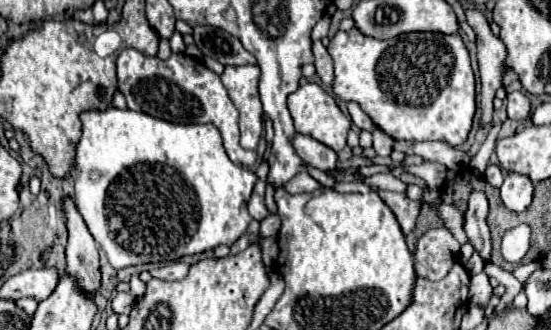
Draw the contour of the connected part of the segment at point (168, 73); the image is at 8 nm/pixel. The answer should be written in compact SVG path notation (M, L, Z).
M127 48L117 58L117 76L119 90L123 92L129 110L139 110L175 124L211 122L221 132L223 146L231 162L247 168L257 164L257 152L245 150L239 144L239 112L229 100L219 74L209 70L201 60L187 54L171 54L167 60L159 60L157 56L145 56L137 50Z

